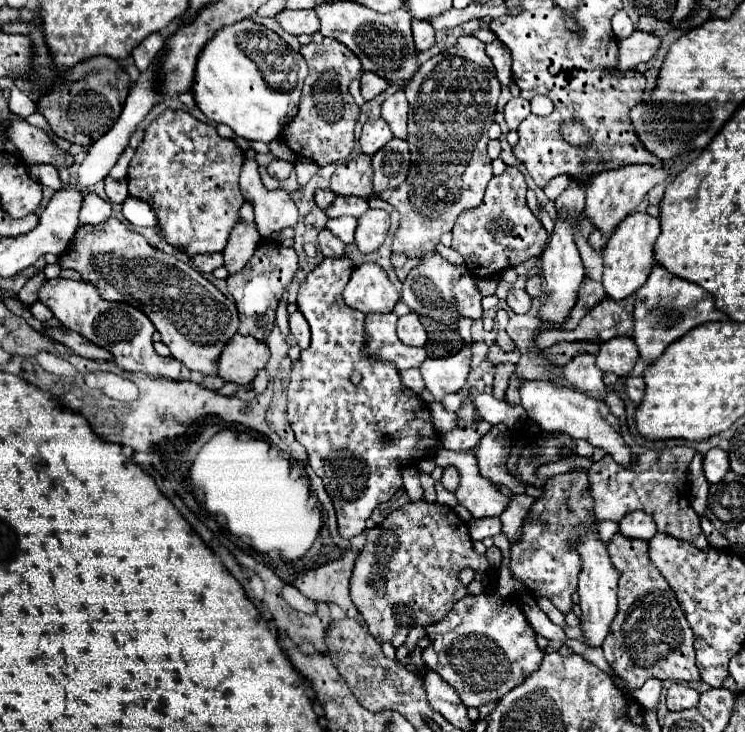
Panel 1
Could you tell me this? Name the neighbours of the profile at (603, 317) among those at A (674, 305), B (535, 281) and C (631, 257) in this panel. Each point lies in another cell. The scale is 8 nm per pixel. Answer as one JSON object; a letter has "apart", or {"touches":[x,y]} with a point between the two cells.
{"A":{"touches":[632,315]},"B":"apart","C":{"touches":[618,300]}}

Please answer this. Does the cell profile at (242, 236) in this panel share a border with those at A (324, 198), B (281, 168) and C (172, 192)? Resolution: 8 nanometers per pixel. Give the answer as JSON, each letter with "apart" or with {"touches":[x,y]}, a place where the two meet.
{"A":"apart","B":"apart","C":{"touches":[234,226]}}

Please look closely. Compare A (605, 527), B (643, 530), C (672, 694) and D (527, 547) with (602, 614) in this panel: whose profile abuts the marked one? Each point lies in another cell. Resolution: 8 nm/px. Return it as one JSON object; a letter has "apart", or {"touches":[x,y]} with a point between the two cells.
{"A":{"touches":[601,539]},"B":"apart","C":"apart","D":{"touches":[580,556]}}

